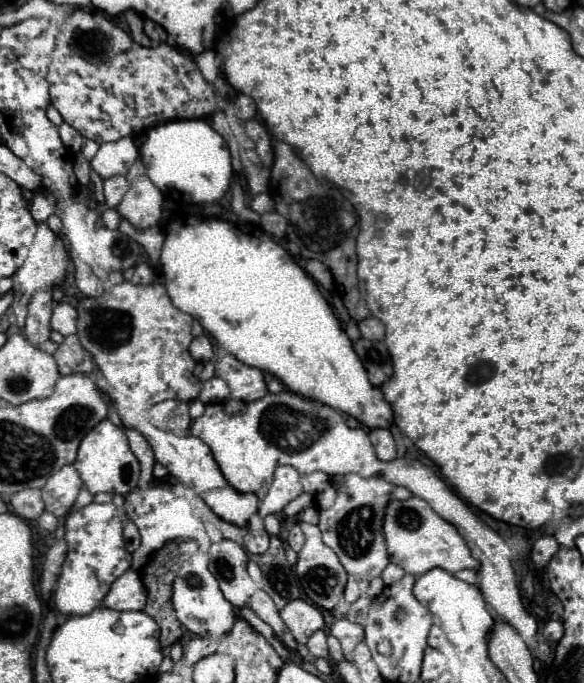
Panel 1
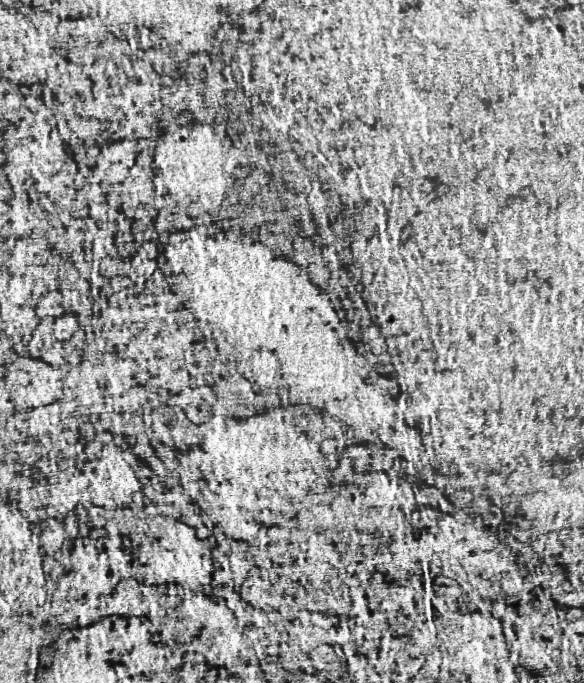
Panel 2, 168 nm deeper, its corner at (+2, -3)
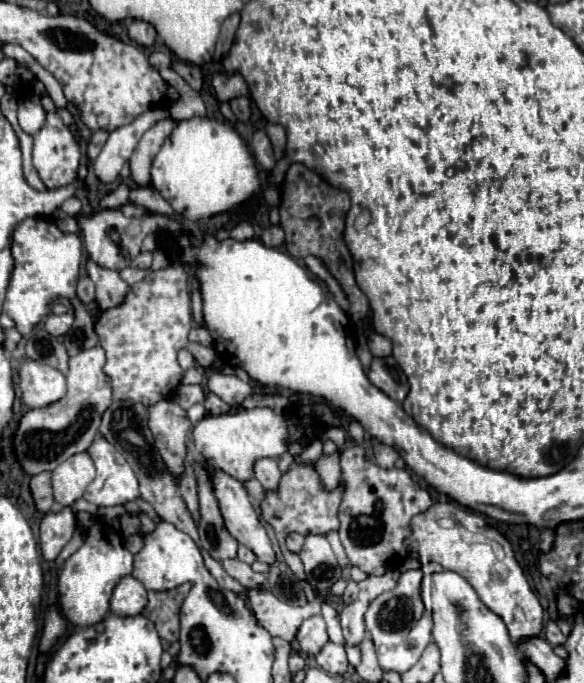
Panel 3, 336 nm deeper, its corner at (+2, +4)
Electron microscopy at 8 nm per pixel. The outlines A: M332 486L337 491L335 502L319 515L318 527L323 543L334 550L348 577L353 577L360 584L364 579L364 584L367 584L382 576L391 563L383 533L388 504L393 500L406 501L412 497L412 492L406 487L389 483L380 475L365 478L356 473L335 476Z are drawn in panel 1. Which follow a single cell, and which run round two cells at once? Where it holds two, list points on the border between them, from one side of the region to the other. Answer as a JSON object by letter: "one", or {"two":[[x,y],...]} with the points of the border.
{"A":"one"}

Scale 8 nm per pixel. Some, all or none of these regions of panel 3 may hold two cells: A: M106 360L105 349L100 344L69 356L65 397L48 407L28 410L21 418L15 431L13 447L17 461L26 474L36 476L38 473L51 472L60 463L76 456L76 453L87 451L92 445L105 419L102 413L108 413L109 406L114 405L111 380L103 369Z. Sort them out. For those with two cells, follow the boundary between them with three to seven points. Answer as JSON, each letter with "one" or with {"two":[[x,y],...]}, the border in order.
{"A":"one"}

